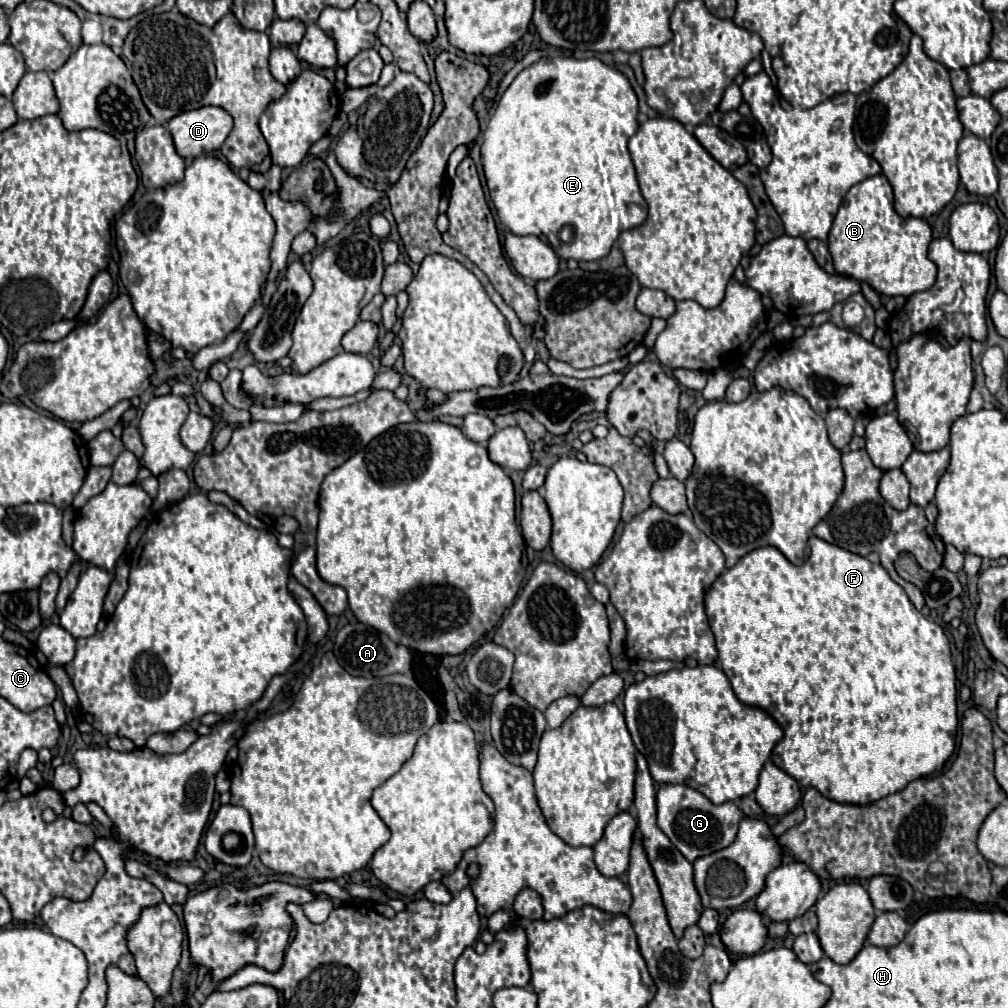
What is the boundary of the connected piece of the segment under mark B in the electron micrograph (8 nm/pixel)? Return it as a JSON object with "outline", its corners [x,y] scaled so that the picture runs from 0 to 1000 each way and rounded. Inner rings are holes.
{"outline":[[[869,173],[847,183],[837,194],[821,232],[821,246],[831,272],[859,280],[873,294],[885,296],[921,288],[929,280],[929,262],[921,256],[923,238],[921,220],[891,214],[885,185],[877,173]]]}

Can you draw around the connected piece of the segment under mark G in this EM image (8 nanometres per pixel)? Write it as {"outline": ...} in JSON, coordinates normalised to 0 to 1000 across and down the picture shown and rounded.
{"outline":[[[657,778],[651,786],[651,802],[653,821],[685,855],[688,855],[692,849],[700,849],[726,837],[736,813],[736,806],[728,796],[718,796],[710,800],[696,786],[679,778]]]}

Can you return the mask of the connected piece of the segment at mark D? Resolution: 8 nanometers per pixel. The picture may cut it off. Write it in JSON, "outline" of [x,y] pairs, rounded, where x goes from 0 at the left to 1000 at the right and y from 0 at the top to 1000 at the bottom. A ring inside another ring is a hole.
{"outline":[[[216,105],[179,111],[167,121],[175,151],[183,159],[208,153],[220,145],[230,129],[230,115]]]}

